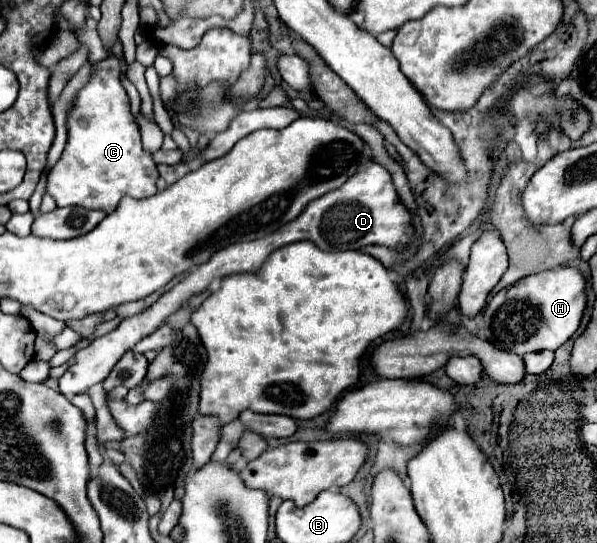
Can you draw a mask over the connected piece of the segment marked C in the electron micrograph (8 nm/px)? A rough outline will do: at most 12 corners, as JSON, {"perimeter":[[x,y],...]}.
{"perimeter":[[120,58],[92,68],[50,170],[58,206],[156,194]]}

